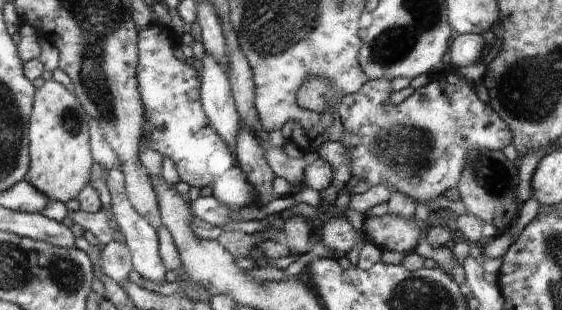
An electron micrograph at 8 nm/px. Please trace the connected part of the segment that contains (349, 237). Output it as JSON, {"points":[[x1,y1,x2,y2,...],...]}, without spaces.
{"points":[[344,215,333,217,322,227,322,239,328,249,334,250,334,259,344,257,359,241,359,235]]}

